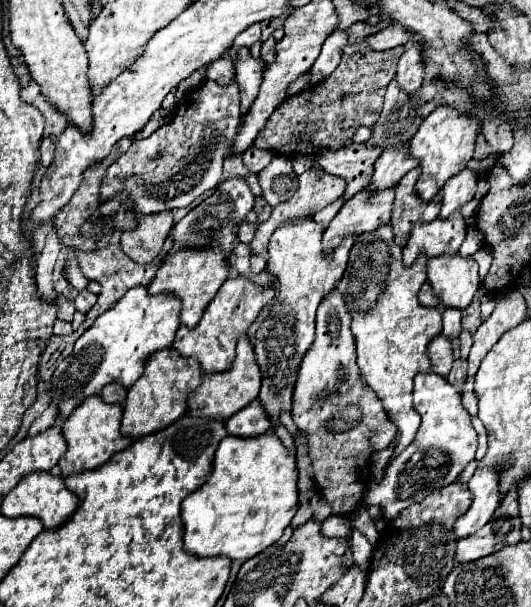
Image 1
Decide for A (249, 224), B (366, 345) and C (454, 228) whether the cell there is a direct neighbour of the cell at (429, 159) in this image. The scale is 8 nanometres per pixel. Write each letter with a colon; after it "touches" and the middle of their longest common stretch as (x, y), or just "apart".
A: apart
B: apart
C: apart

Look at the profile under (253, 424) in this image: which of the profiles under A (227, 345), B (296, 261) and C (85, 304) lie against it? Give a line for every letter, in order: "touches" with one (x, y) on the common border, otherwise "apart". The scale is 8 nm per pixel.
A: apart
B: touches (264, 413)
C: apart

